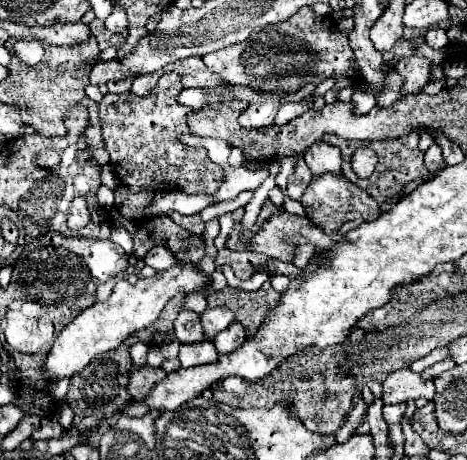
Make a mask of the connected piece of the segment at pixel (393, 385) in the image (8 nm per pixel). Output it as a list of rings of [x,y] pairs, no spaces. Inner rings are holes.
[[[409,368],[397,370],[385,378],[381,384],[383,404],[399,404],[407,400],[427,398],[433,400],[433,380],[421,380],[421,374],[411,372]]]

